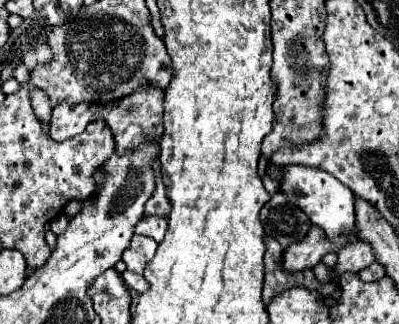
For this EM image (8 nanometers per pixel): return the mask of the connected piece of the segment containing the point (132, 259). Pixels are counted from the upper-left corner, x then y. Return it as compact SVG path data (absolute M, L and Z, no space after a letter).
M134 236L130 246L124 250L122 260L126 262L128 270L132 270L136 274L144 274L144 268L152 260L156 248L158 248L158 244L152 238L148 238L148 236Z

